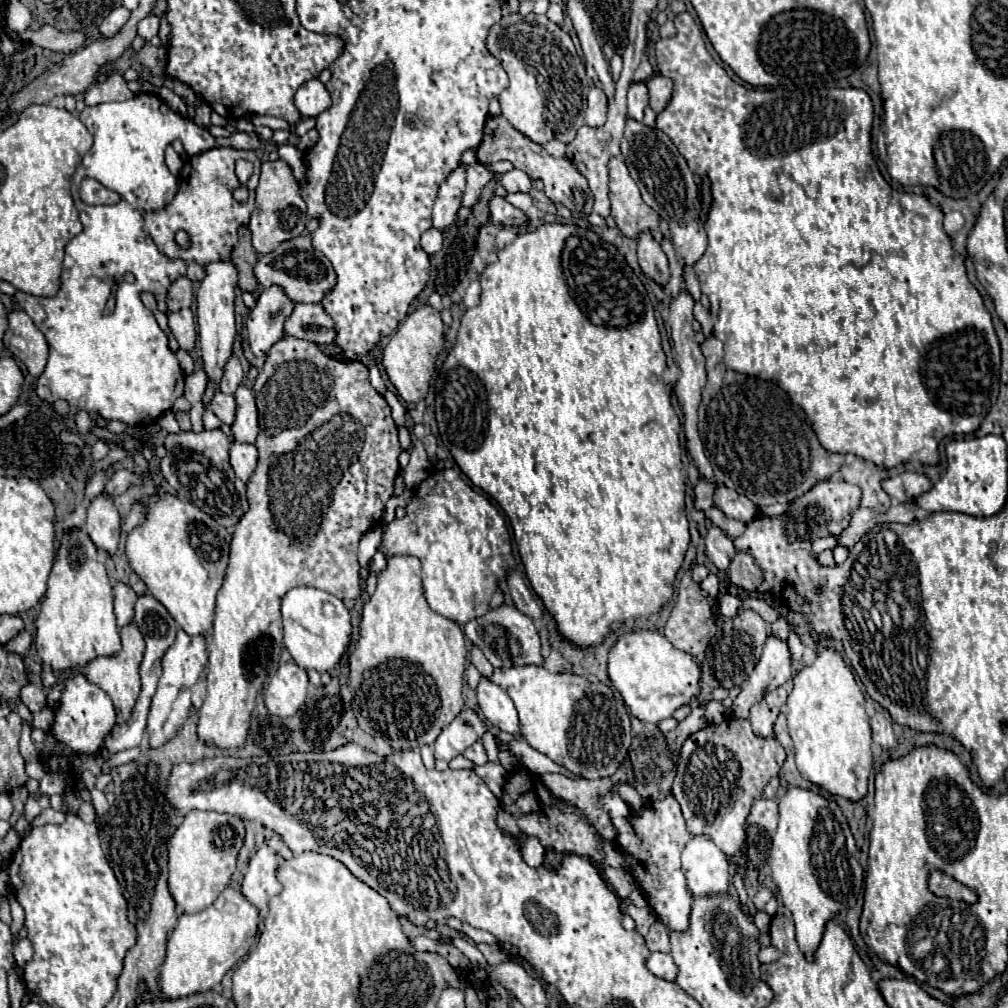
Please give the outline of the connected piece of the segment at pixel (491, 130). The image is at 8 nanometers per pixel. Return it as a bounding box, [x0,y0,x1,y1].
[476,116,592,212]

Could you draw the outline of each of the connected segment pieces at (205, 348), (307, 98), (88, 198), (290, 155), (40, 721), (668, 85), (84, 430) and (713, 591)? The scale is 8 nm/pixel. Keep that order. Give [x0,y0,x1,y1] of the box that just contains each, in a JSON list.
[[196,260,238,404],[294,78,332,118],[80,178,120,204],[278,144,304,176],[32,708,54,732],[646,74,672,112],[76,412,96,434],[702,574,718,596]]

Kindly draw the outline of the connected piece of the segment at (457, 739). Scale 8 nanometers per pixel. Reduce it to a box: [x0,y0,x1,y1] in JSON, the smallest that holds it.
[434,710,486,762]

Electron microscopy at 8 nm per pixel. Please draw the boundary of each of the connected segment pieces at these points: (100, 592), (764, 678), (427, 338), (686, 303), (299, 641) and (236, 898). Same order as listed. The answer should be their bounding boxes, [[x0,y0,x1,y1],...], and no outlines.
[[34,528,120,672],[732,634,792,718],[382,304,444,404],[670,290,716,480],[282,586,350,672],[160,886,258,1000]]

